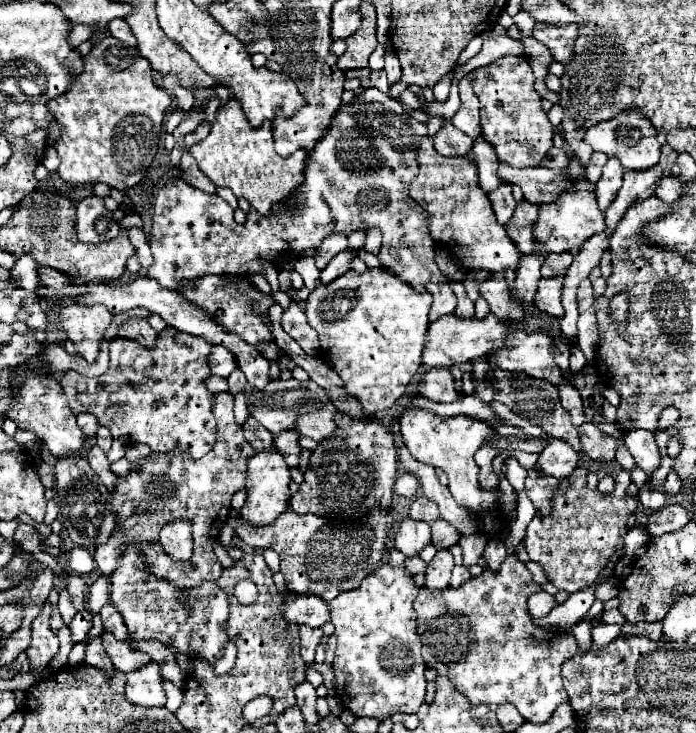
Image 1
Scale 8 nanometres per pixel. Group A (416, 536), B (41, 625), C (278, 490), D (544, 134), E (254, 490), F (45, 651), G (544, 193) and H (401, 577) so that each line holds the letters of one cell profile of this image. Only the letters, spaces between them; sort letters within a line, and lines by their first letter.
A
B F
C E
D
G
H

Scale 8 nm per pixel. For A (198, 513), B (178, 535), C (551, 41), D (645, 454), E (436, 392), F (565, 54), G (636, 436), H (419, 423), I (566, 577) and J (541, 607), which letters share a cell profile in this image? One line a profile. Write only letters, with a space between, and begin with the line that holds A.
A
B
C F
D G
E
H
I
J

